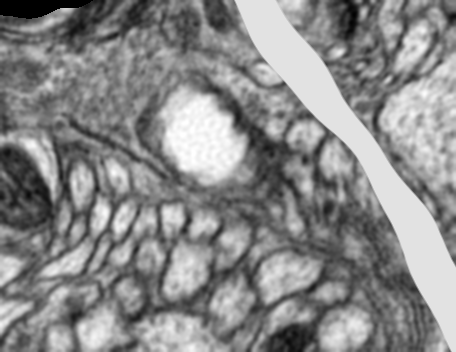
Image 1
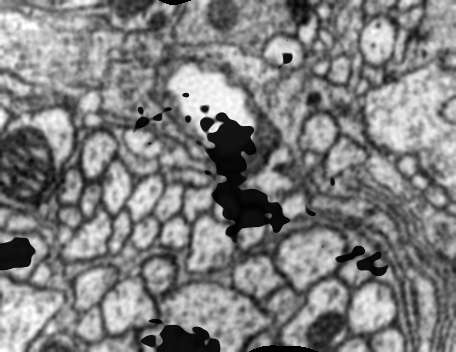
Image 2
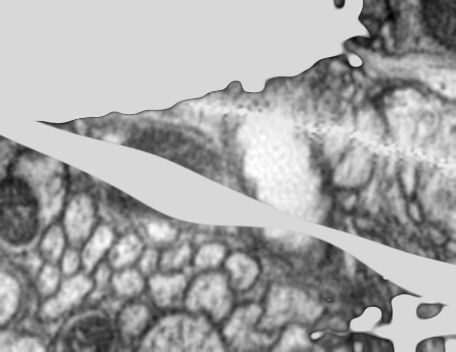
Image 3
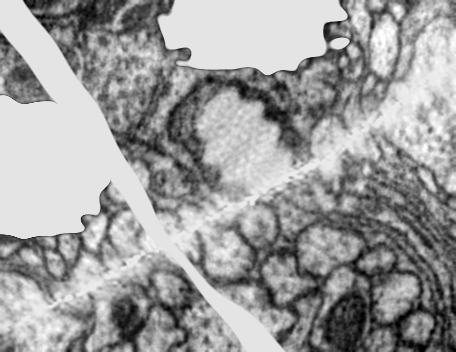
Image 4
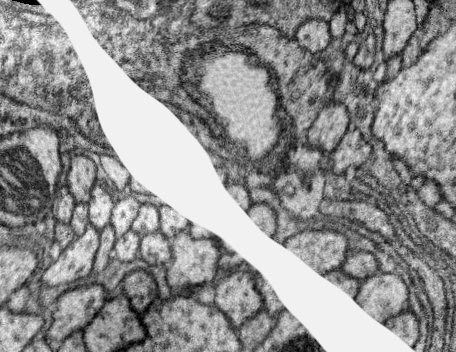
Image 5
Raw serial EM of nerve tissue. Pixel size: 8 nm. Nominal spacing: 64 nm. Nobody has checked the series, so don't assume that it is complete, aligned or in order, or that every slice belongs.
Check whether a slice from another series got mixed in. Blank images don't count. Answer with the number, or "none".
none

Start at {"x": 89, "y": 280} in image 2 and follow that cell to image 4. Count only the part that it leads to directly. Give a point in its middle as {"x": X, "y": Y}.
{"x": 118, "y": 314}

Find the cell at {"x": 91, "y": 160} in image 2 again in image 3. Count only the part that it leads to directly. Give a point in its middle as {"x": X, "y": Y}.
{"x": 81, "y": 216}

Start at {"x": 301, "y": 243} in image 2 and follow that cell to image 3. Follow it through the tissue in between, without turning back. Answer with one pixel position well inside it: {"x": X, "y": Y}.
{"x": 283, "y": 305}

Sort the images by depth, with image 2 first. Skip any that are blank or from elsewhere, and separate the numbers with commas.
2, 5, 1, 4, 3

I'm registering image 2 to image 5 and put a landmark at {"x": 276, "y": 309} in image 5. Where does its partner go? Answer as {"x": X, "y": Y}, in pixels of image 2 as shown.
{"x": 300, "y": 288}

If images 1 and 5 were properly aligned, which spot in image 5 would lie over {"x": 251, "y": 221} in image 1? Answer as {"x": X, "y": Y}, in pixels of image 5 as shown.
{"x": 270, "y": 209}

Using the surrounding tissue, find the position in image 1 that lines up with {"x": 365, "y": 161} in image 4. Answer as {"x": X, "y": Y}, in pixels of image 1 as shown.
{"x": 340, "y": 187}

